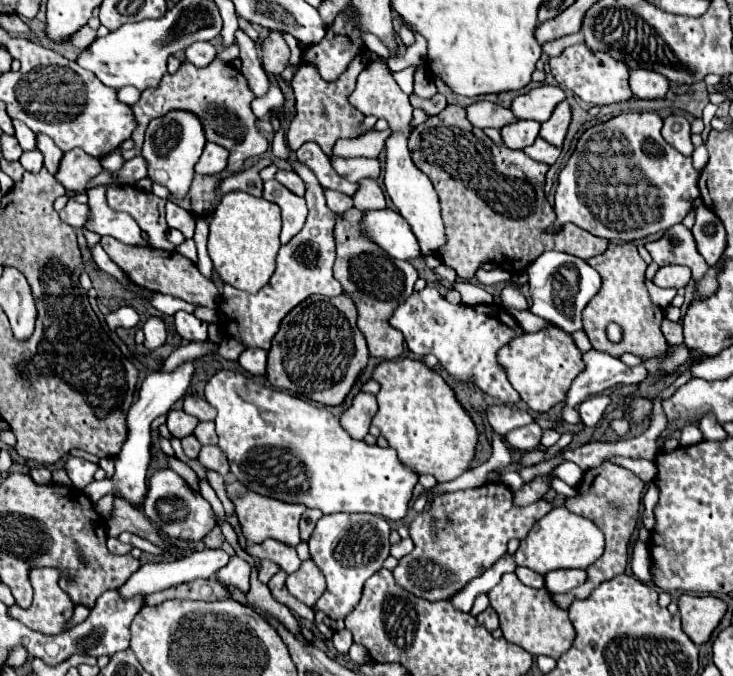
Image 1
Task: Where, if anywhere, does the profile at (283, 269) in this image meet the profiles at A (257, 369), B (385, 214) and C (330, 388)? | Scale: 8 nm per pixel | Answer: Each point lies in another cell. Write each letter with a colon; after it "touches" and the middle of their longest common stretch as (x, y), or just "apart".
A: touches (257, 347)
B: apart
C: touches (297, 305)

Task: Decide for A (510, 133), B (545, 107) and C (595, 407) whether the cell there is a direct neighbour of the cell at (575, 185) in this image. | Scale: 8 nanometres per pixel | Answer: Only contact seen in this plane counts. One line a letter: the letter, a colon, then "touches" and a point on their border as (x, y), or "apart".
A: apart
B: apart
C: apart

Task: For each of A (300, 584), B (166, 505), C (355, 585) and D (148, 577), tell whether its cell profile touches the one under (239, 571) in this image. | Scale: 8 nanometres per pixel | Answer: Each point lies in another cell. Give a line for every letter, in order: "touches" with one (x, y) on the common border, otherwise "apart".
A: apart
B: apart
C: apart
D: touches (222, 567)

